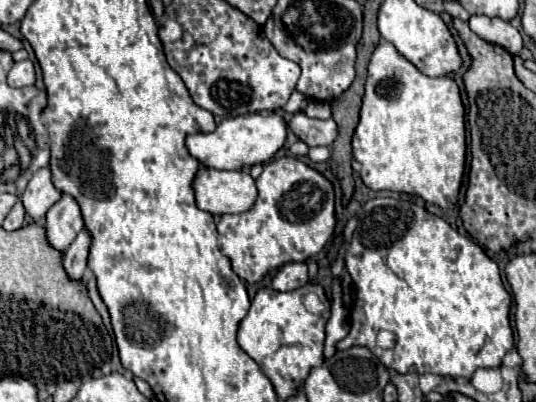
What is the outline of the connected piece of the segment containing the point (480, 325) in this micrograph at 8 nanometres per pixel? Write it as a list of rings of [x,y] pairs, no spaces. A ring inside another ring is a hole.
[[[377,197],[365,203],[345,253],[345,269],[353,279],[357,299],[351,309],[351,331],[339,341],[337,349],[363,345],[371,349],[385,367],[397,373],[435,373],[471,379],[479,367],[499,367],[505,353],[513,347],[513,331],[509,325],[511,297],[501,283],[497,263],[491,261],[473,239],[457,233],[447,221],[411,201]],[[381,329],[395,333],[393,349],[375,345],[375,337]]]

